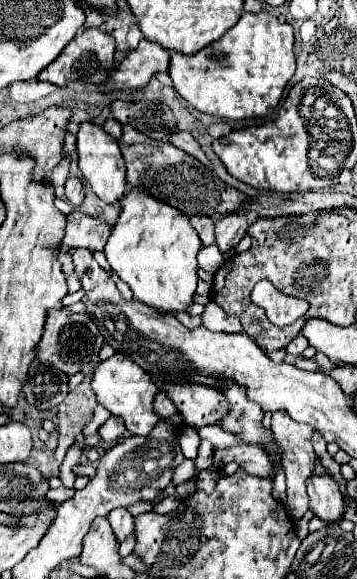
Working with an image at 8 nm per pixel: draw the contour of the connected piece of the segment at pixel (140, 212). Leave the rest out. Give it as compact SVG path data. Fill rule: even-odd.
M133 189L121 199L121 215L117 225L111 231L111 237L105 245L105 257L111 265L111 269L131 287L133 299L151 305L159 313L177 313L187 311L187 307L193 303L193 295L197 289L197 253L201 249L201 241L195 233L195 229L189 225L189 219L181 215L177 209L153 199L143 189Z

